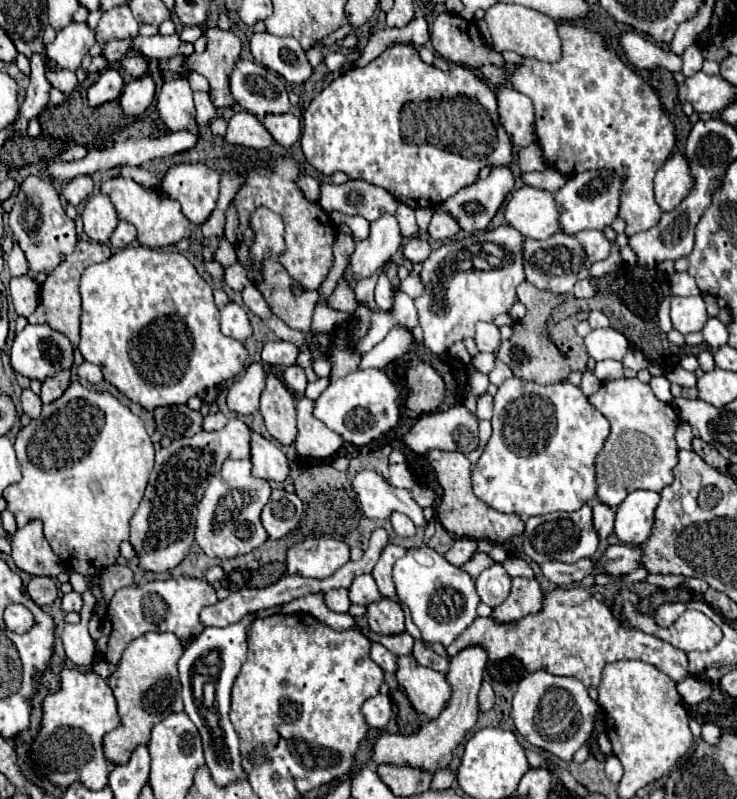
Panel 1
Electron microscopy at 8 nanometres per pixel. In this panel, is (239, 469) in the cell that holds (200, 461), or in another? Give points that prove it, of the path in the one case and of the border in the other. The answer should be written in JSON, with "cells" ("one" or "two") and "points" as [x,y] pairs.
{"cells":"two","points":[[194,541],[198,507],[209,485],[209,480],[221,471],[225,460],[250,459]]}

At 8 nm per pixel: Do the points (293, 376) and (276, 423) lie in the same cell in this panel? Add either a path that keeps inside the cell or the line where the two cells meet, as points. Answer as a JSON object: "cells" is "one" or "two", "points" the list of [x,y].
{"cells":"two","points":[[282,379],[283,384],[285,384],[285,386],[292,393],[294,393],[295,396],[297,396]]}

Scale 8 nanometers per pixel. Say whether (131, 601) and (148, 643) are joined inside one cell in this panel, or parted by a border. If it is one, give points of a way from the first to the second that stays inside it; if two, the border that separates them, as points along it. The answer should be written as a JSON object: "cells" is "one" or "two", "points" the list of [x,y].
{"cells":"two","points":[[112,668],[117,667],[117,664],[121,661],[125,648],[133,640],[147,632],[168,632],[182,640]]}

